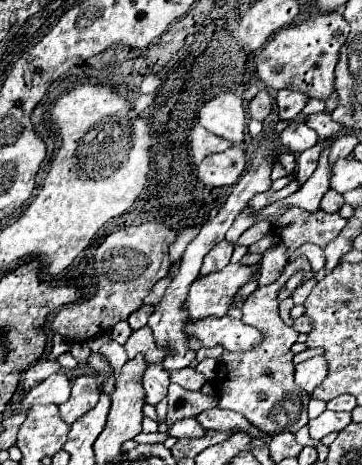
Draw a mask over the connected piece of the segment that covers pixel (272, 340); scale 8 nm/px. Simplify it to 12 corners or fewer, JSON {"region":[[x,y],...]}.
{"region":[[307,258],[243,302],[263,332],[225,352],[219,408],[269,436],[297,432],[326,410],[293,382],[297,332],[279,318],[277,290]]}

